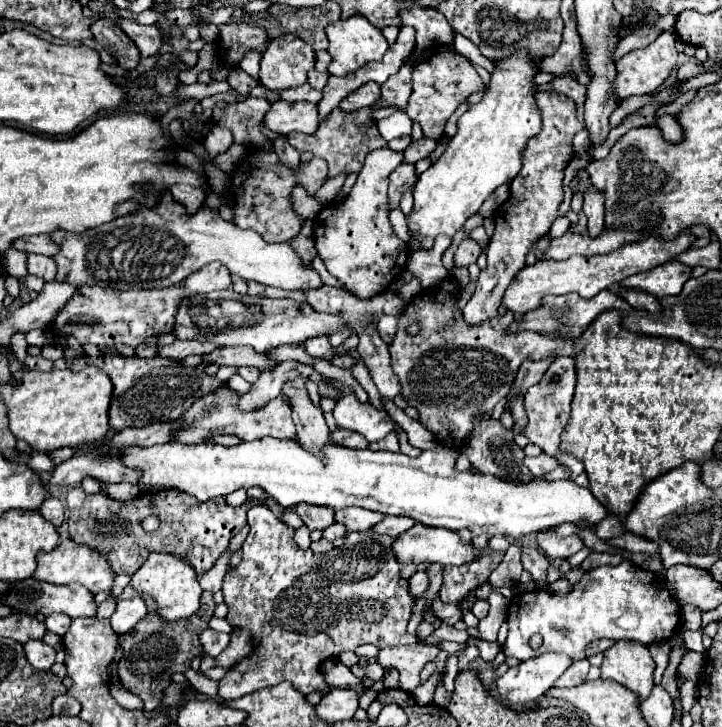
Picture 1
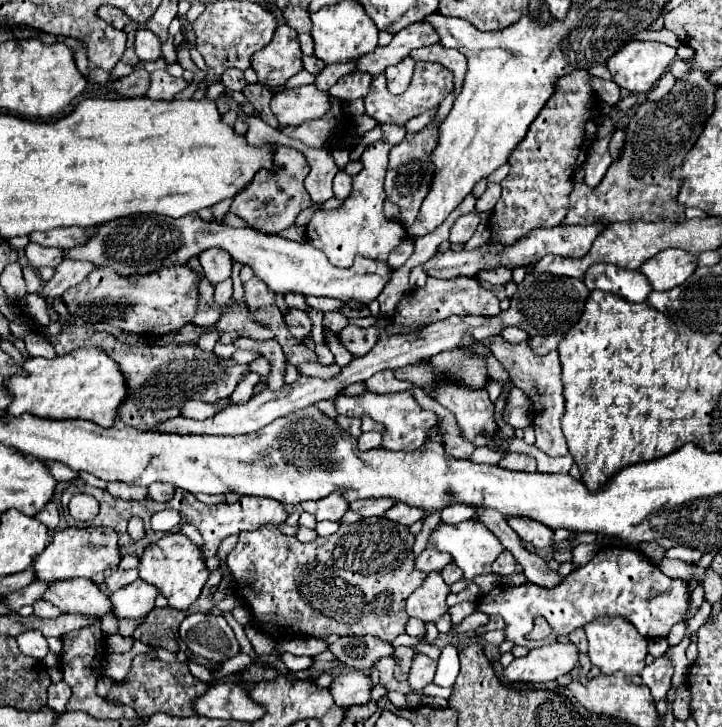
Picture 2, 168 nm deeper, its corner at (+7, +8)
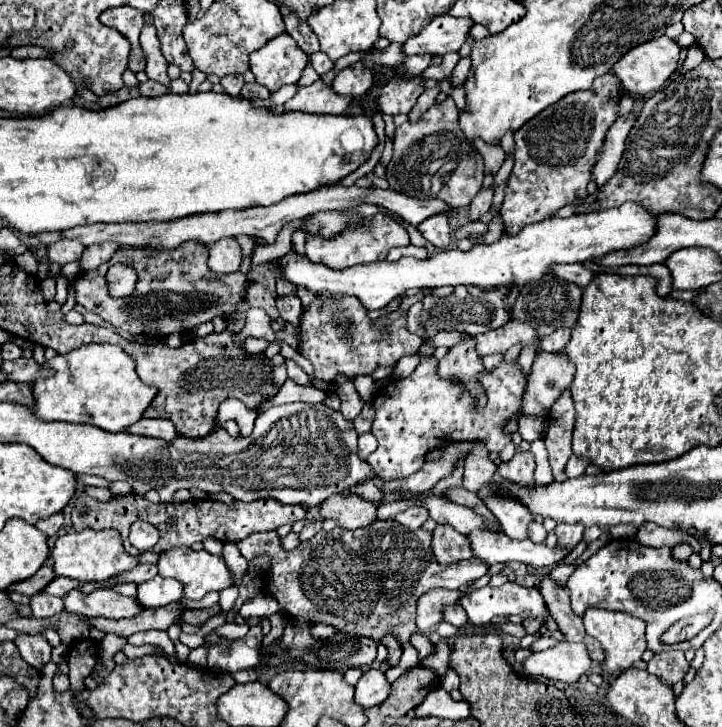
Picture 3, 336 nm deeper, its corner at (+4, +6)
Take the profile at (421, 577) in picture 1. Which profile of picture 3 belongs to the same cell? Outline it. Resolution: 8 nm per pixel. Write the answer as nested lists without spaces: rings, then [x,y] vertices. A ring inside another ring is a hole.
[[[438,524],[432,532],[432,552],[438,560],[438,564],[454,564],[466,558],[472,558],[470,546],[466,546],[464,534],[456,532],[448,524]]]

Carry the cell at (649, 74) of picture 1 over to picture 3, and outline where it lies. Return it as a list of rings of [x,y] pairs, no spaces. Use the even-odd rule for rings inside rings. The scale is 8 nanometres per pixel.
[[[660,36],[650,42],[644,42],[642,46],[636,46],[634,50],[630,50],[630,54],[624,54],[622,60],[618,60],[614,64],[612,72],[620,78],[620,82],[624,84],[624,88],[628,92],[640,94],[640,96],[650,96],[650,94],[658,92],[664,86],[664,82],[670,78],[670,74],[676,70],[678,58],[680,58],[678,44],[674,40],[670,40],[668,36]]]

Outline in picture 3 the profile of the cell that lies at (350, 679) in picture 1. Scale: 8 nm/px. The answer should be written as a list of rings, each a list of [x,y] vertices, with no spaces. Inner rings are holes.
[[[226,622],[220,628],[216,628],[218,634],[222,634],[224,638],[230,638],[230,640],[244,638],[248,634],[248,630],[250,630],[250,626],[246,622]]]

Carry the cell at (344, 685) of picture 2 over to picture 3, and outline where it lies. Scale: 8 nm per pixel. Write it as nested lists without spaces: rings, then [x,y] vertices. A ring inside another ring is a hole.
[[[376,668],[364,670],[364,674],[360,676],[360,680],[358,680],[358,684],[354,688],[356,688],[354,702],[360,704],[362,708],[378,706],[390,694],[390,684],[386,682],[386,676]]]

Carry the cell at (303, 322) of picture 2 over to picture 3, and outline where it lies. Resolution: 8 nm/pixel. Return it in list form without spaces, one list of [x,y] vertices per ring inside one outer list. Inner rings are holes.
[[[278,296],[276,298],[276,306],[278,306],[278,312],[280,316],[290,322],[290,324],[300,324],[300,316],[302,316],[302,304],[300,304],[300,298],[298,296]]]

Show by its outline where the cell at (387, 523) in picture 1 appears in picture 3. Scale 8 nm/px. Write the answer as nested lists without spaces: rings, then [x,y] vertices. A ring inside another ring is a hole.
[[[414,506],[414,508],[408,508],[408,510],[400,512],[400,514],[396,514],[394,520],[398,524],[406,526],[406,528],[420,528],[428,520],[428,512],[422,506]]]

